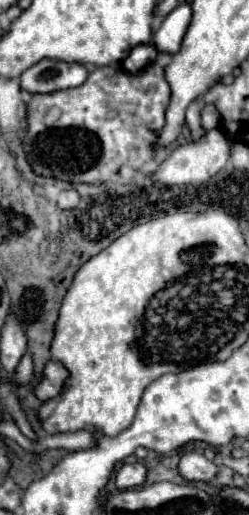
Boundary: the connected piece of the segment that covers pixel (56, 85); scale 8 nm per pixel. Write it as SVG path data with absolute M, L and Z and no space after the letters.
M42 59L20 75L20 87L32 95L72 89L86 81L88 69L80 63Z

